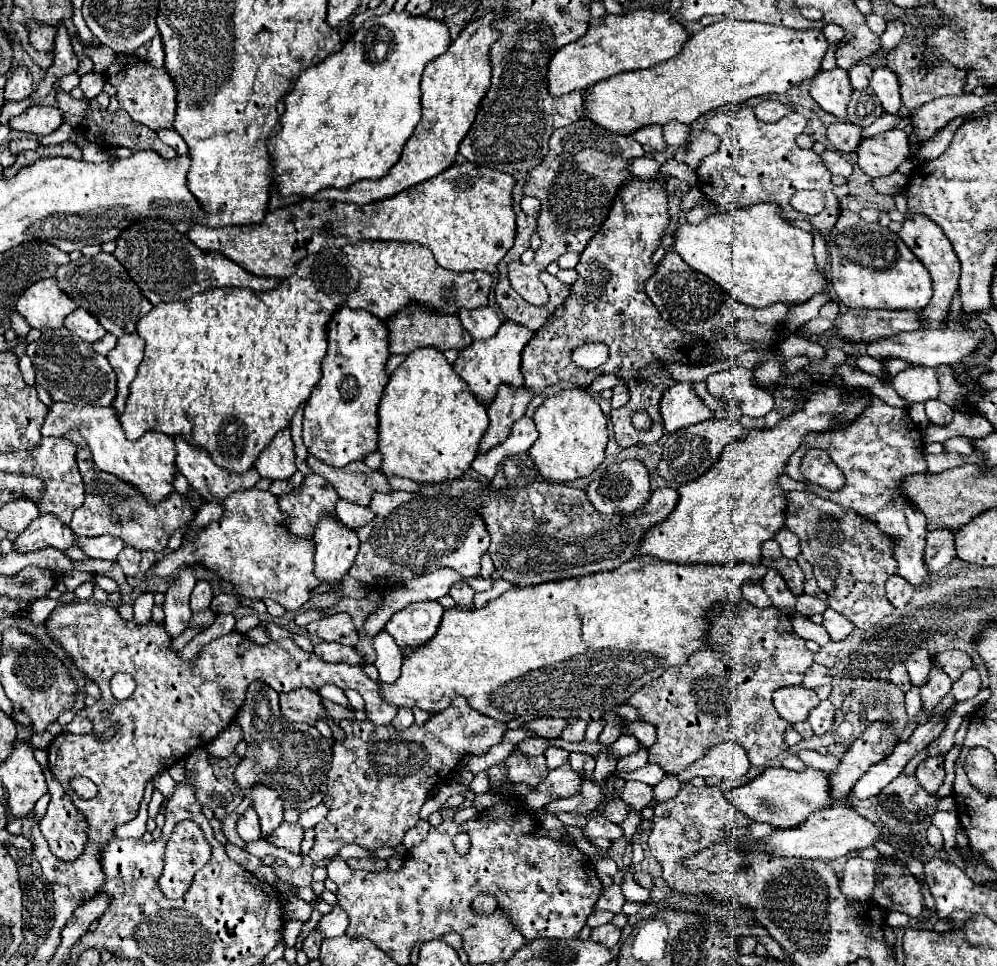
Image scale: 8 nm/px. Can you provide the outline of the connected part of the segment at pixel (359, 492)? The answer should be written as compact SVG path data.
M308 456L308 466L324 476L338 492L338 496L342 500L360 504L360 506L368 506L372 500L372 494L382 492L394 492L392 486L388 484L388 480L384 478L384 474L380 474L378 470L370 470L364 462L352 462L344 468L332 468L322 464L320 460L316 460L314 456Z

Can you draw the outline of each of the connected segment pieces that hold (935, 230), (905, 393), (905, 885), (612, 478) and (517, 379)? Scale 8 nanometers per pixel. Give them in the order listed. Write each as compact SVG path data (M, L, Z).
M906 210L904 216L906 216L906 220L904 220L904 226L900 230L900 238L906 242L908 248L912 248L916 258L930 270L930 276L932 276L932 282L934 282L934 296L932 296L930 304L922 310L924 316L926 316L922 320L922 324L928 330L938 330L938 328L944 328L944 316L950 310L950 300L952 300L954 292L958 290L960 262L958 262L954 248L950 246L948 236L944 234L944 230L934 220L928 220L928 216L920 216L920 214L914 214L914 212L908 212L908 210Z
M910 366L898 372L890 380L890 384L898 392L898 396L910 404L914 402L924 404L928 400L936 400L940 393L936 370L923 366Z
M886 862L882 876L876 882L872 900L890 912L904 912L910 918L918 918L924 910L924 896L920 882L896 862Z
M624 460L620 464L610 464L600 478L592 480L590 486L586 488L588 500L600 514L622 514L628 516L636 512L640 506L648 502L650 496L650 482L648 482L648 470L642 462L638 460Z
M506 320L506 322L502 322L496 336L492 336L490 340L474 340L472 346L464 348L458 354L458 358L452 366L458 372L458 376L468 384L470 392L474 394L474 398L480 404L484 404L488 408L492 404L492 400L496 398L500 384L506 384L512 388L524 386L524 376L520 372L520 354L532 336L534 336L532 330Z

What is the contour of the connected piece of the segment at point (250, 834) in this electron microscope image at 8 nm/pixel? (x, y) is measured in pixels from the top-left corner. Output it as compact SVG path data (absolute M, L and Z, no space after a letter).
M252 806L238 818L238 834L244 842L254 842L260 838L260 822Z

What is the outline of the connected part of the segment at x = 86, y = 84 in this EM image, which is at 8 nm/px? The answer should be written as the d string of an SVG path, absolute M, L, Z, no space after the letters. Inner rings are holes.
M90 72L90 74L86 74L86 76L80 80L80 88L82 88L84 96L86 96L88 100L92 100L94 96L98 96L98 94L102 92L104 82L106 82L106 80L104 80L102 74L98 74L98 72Z

